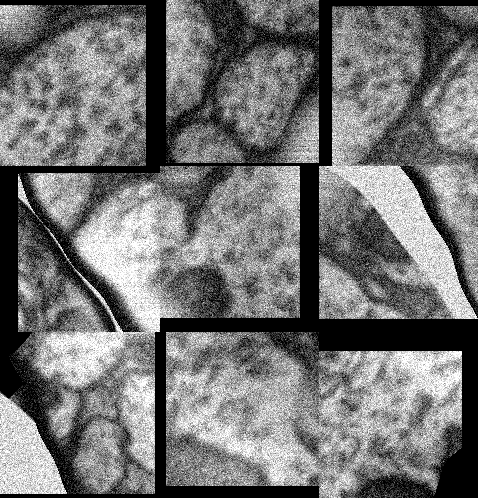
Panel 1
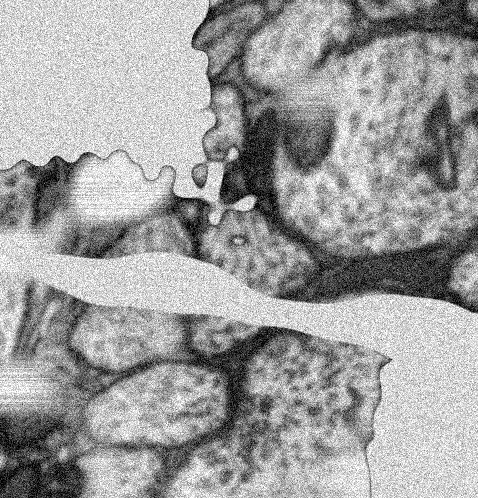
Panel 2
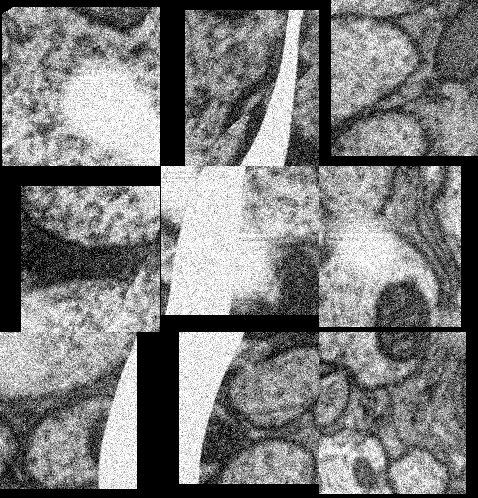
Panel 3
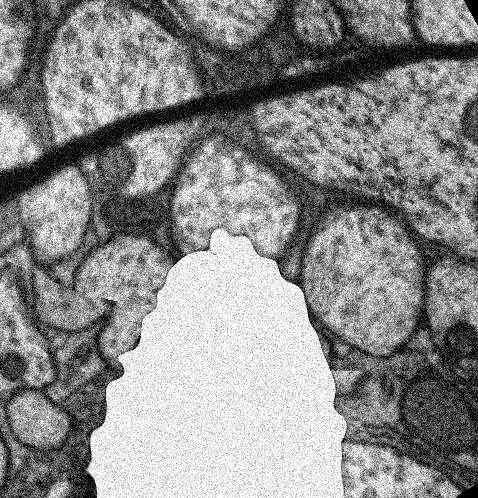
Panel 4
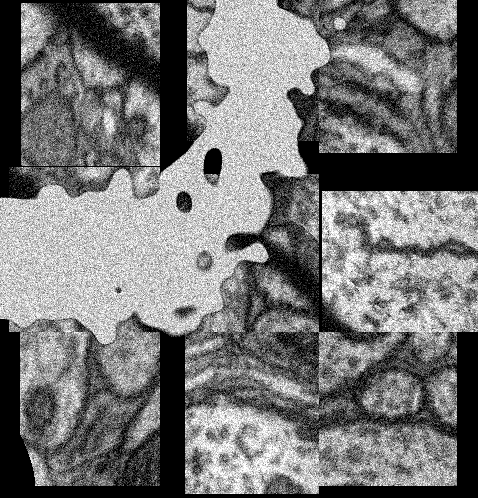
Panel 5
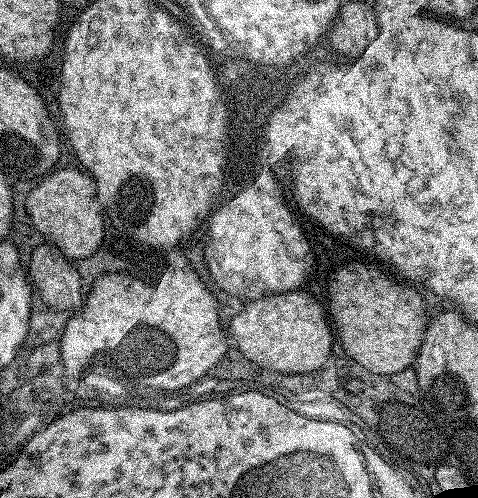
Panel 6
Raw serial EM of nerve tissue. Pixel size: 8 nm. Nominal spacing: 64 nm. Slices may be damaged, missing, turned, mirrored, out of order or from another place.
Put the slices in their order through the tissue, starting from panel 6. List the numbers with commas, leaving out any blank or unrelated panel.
6, 1, 3, 4, 2, 5

